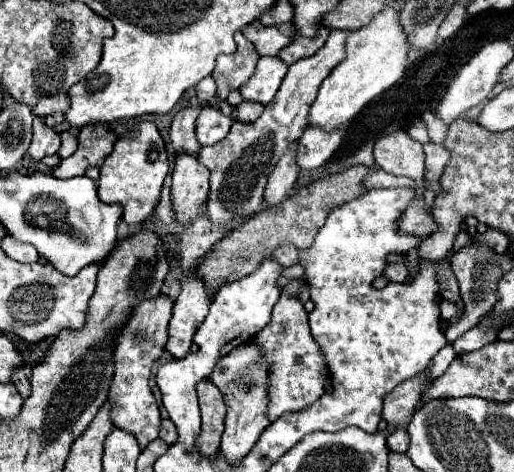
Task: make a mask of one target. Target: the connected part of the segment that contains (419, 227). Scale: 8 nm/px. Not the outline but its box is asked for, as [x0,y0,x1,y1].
[399,188,437,238]

